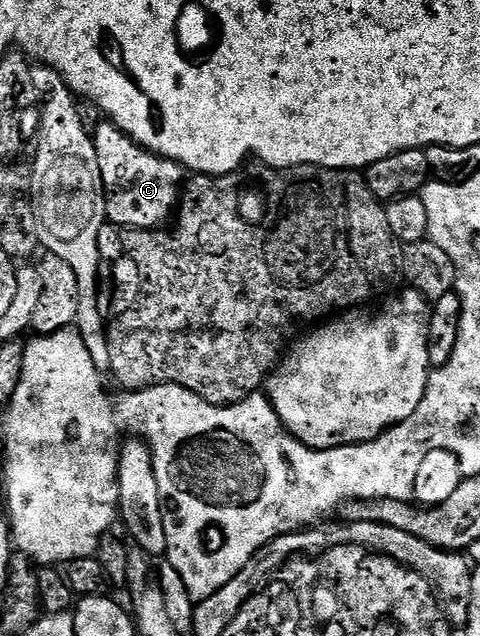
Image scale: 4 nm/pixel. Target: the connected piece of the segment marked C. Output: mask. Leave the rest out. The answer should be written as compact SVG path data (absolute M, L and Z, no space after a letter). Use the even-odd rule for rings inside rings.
M101 122L91 132L95 146L95 158L99 158L99 174L105 191L106 214L110 225L118 224L121 230L147 228L157 230L165 219L170 219L179 193L186 179L186 169L173 160L157 156L135 143L127 133L115 125Z

